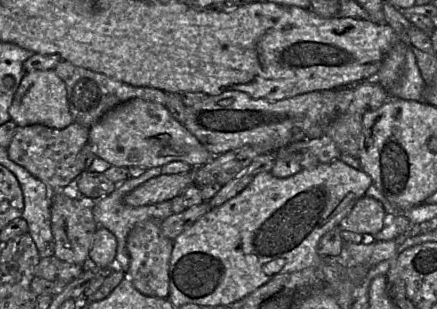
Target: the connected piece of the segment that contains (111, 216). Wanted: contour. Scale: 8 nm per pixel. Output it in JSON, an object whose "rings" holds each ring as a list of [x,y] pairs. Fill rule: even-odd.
{"rings":[[[153,167],[147,169],[141,176],[135,178],[128,178],[123,183],[117,185],[117,187],[109,195],[93,202],[93,215],[96,223],[98,224],[98,226],[104,227],[111,231],[115,235],[117,240],[116,258],[114,265],[110,270],[121,270],[127,274],[130,257],[126,248],[126,240],[130,230],[134,226],[147,220],[162,221],[163,219],[173,214],[171,208],[171,201],[169,200],[139,207],[129,206],[124,203],[125,195],[127,195],[129,192],[131,192],[147,180],[159,176],[161,174],[162,167]]]}

